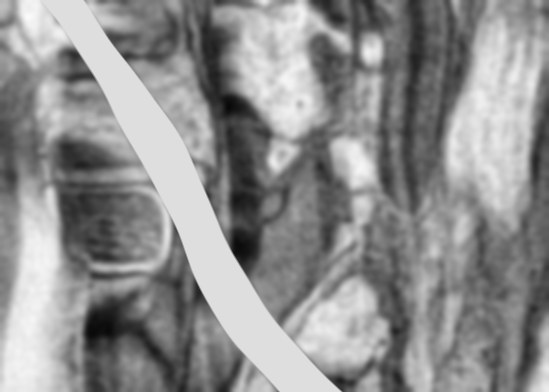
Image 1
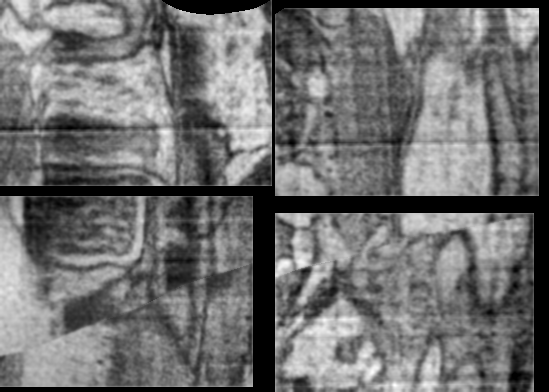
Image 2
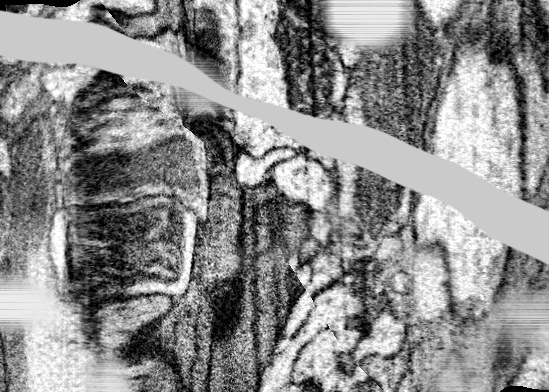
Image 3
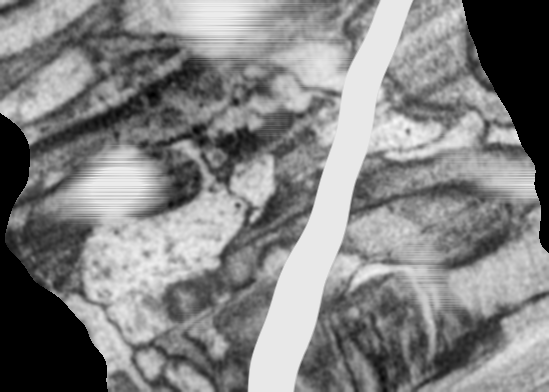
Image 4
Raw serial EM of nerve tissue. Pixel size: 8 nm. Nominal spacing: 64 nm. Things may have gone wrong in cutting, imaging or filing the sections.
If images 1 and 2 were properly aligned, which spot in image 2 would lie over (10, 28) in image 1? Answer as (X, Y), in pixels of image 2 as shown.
(1, 12)

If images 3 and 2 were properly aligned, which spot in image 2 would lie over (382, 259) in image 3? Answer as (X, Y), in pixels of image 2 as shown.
(403, 264)

